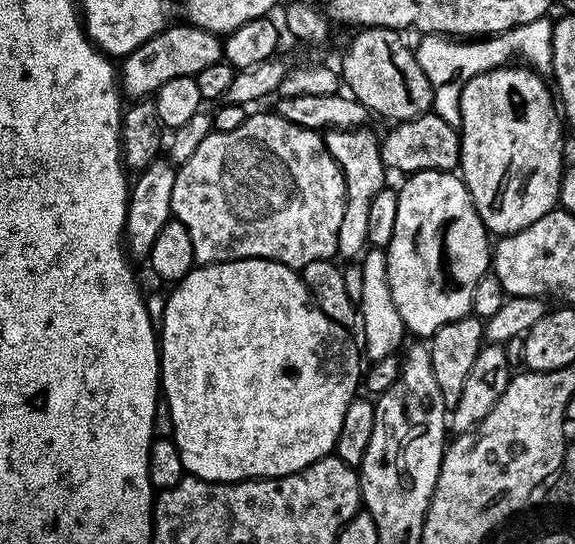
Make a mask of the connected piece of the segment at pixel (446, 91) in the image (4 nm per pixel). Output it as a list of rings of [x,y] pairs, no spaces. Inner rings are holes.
[[[545,18],[526,22],[499,34],[472,38],[467,42],[444,34],[421,35],[420,41],[414,44],[414,51],[418,66],[422,66],[422,74],[426,74],[432,87],[432,111],[442,118],[442,122],[459,125],[463,87],[476,75],[492,68],[502,68],[512,61],[523,62],[540,74],[547,73],[552,67],[552,25],[553,21]]]

